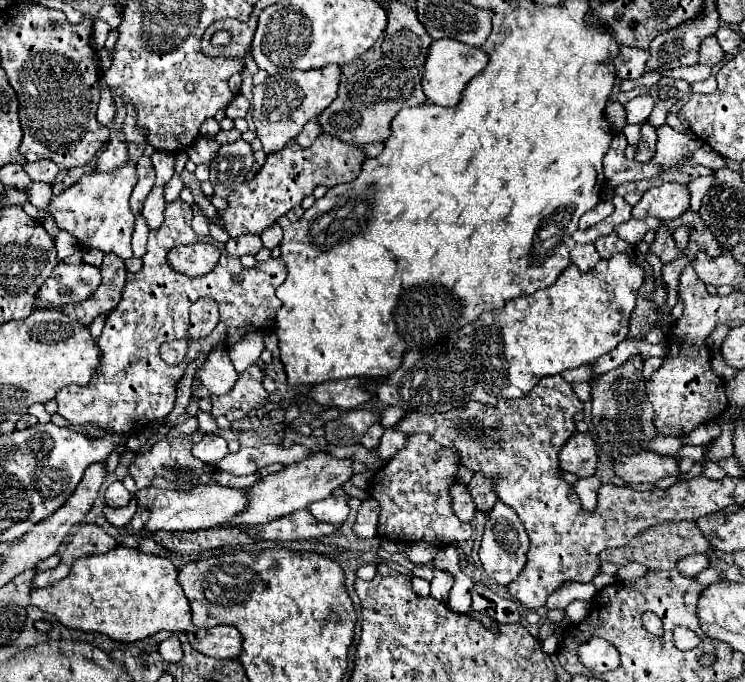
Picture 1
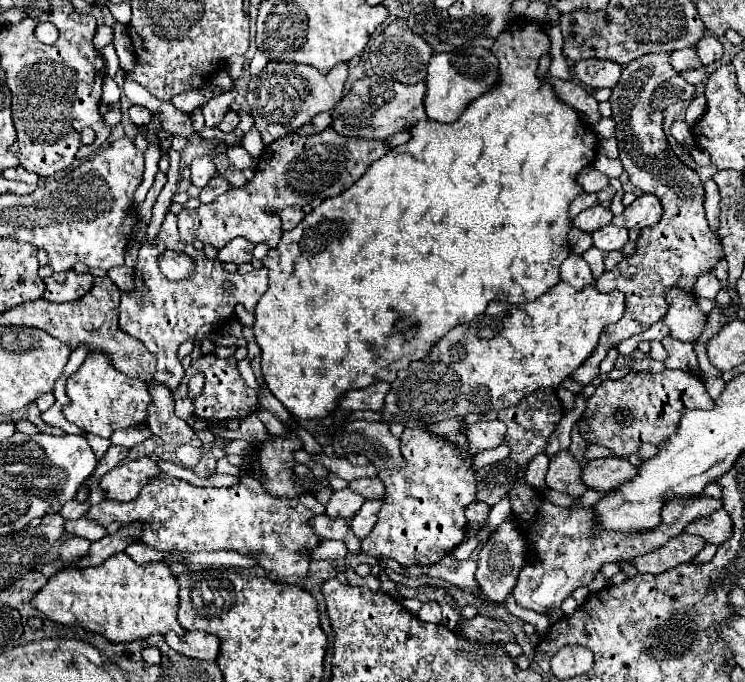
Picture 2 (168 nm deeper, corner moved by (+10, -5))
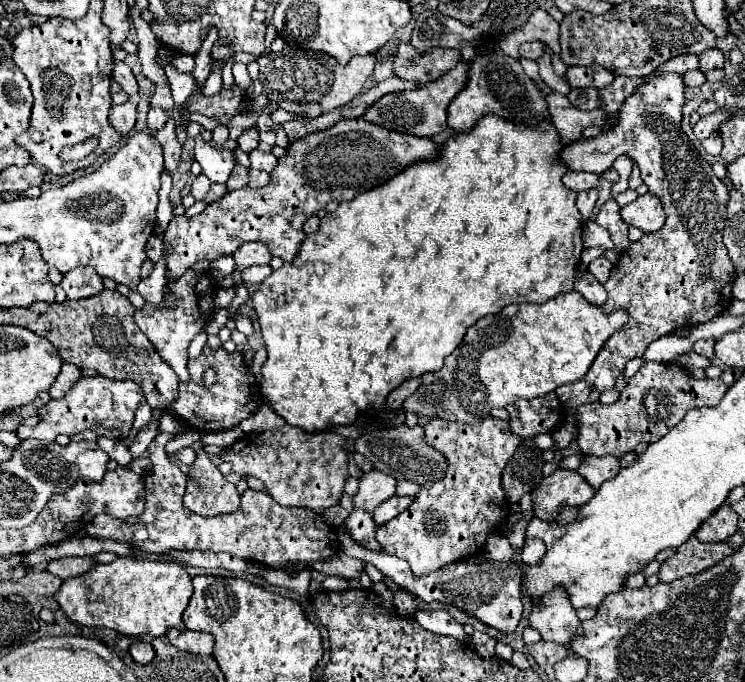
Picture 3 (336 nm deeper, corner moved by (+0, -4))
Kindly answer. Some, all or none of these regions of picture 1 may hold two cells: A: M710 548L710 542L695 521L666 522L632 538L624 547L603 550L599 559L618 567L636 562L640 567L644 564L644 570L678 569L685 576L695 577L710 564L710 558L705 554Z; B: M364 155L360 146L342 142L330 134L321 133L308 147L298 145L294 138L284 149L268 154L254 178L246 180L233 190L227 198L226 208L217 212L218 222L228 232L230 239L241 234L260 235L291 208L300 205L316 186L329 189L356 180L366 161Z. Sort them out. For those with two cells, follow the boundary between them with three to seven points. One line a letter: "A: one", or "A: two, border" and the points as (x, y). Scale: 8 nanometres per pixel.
A: two, border (704, 553), (698, 552), (685, 556), (676, 564), (677, 568)
B: one

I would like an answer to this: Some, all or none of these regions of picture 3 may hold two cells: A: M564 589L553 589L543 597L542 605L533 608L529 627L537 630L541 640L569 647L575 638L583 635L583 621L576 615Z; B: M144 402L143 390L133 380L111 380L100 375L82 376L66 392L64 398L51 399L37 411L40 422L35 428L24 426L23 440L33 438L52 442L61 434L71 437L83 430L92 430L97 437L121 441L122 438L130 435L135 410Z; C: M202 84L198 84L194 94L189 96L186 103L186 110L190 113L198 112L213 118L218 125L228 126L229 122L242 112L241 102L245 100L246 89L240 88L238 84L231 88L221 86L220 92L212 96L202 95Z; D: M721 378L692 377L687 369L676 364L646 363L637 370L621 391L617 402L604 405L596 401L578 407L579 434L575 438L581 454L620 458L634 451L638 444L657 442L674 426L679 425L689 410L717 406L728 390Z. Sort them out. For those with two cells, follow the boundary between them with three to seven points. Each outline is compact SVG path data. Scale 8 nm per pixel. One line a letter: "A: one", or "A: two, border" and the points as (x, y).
A: one
B: one
C: one
D: one

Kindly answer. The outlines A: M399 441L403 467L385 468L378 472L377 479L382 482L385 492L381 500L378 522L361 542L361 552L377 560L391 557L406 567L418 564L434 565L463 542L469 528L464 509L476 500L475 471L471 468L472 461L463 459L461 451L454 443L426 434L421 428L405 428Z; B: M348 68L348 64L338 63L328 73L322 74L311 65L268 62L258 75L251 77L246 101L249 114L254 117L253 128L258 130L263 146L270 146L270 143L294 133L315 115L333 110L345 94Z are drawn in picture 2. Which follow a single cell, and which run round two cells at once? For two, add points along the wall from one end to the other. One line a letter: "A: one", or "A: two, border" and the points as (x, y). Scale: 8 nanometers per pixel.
A: one
B: one

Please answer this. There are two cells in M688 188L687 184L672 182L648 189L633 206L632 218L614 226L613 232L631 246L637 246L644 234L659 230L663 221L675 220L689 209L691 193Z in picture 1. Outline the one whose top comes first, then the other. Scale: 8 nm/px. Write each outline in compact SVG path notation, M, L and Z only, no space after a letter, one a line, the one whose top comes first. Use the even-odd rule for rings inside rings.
M678 182L652 187L633 206L631 215L635 219L654 217L662 222L675 220L691 206L691 193L688 188L687 184Z
M632 217L630 220L614 226L614 233L618 237L631 244L631 246L637 246L642 239L644 234L653 230L659 230L662 221L654 217L646 217L642 219L635 219Z

